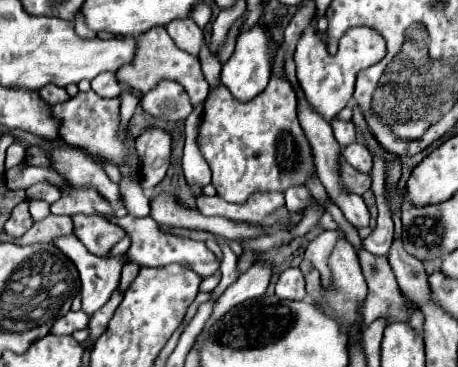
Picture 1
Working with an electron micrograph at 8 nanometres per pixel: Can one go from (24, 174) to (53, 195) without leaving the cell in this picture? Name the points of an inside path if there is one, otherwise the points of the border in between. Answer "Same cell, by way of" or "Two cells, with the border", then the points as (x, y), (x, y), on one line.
Two cells, with the border (25, 190), (41, 182), (54, 184), (61, 190)

